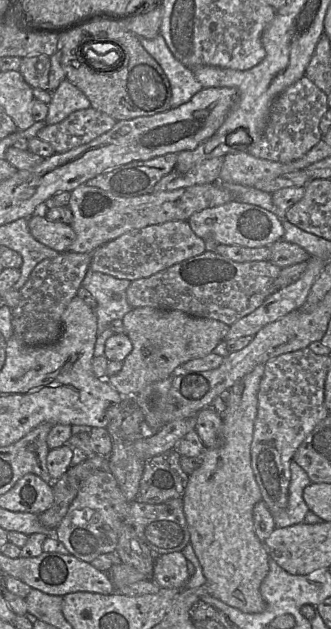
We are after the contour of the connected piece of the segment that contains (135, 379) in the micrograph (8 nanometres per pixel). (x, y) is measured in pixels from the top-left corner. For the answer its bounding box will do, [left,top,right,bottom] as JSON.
[106,307,229,397]

